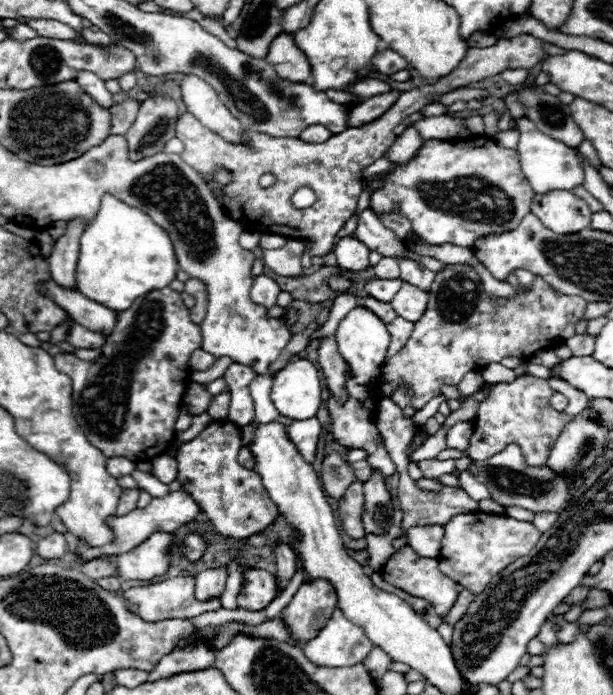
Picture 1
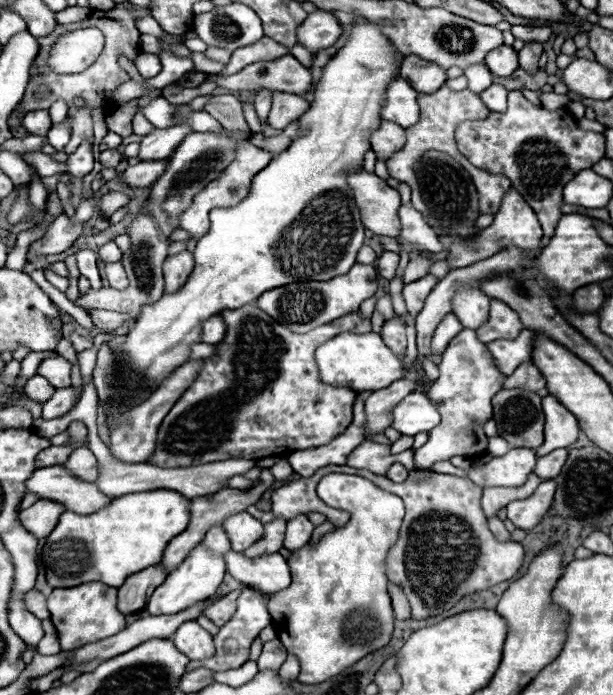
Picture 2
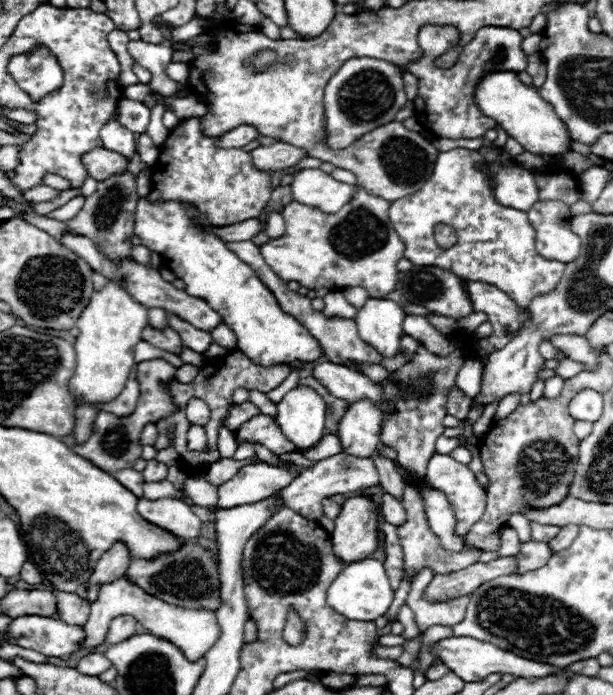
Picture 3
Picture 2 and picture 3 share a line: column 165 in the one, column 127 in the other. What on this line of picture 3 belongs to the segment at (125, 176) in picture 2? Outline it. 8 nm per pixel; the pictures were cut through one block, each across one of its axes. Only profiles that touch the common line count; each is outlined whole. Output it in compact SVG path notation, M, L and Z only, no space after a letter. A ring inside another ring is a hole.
M106 148L88 152L82 162L86 164L88 174L98 182L102 182L104 178L110 178L114 174L124 174L128 170L128 160Z

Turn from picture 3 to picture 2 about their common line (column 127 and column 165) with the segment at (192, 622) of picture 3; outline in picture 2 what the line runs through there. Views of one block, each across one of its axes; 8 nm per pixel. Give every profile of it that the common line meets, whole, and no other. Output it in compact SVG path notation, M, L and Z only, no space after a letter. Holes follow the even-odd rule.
M214 526L206 532L204 540L190 550L190 554L182 560L182 564L170 572L164 580L164 584L160 584L156 588L156 592L150 596L146 610L150 614L176 614L176 610L184 610L184 606L192 606L192 602L200 602L200 598L210 598L218 586L222 584L222 578L226 574L226 562L224 562L224 554L230 552L230 540L224 532L222 526Z

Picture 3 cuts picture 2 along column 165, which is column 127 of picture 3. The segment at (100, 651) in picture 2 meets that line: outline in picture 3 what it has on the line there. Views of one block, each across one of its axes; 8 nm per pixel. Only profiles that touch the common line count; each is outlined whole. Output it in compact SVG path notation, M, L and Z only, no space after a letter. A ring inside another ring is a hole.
M118 616L110 622L110 630L108 630L108 636L106 636L106 646L112 646L112 644L118 644L130 636L136 634L136 620L132 616Z

